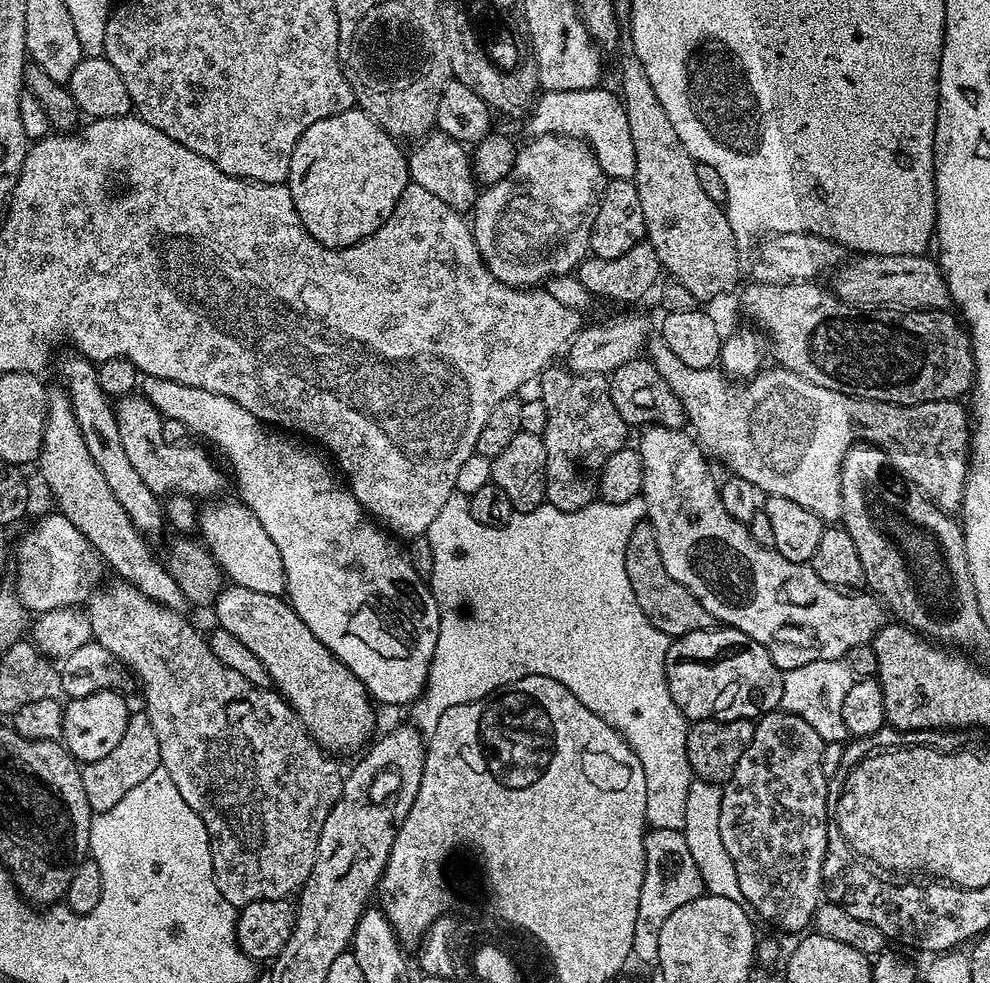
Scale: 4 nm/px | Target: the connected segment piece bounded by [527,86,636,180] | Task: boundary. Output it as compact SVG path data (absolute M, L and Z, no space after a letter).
M604 86L590 90L544 92L527 113L531 135L571 136L574 140L582 140L595 154L598 166L602 166L608 180L632 180L636 174L634 138L630 138L624 101L615 91L612 92L607 92Z

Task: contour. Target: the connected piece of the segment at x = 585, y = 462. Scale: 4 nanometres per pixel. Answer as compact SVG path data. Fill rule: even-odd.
M549 366L540 373L539 399L546 406L546 490L547 503L558 510L577 512L597 499L600 486L600 470L618 449L625 447L624 440L630 432L622 414L614 410L614 398L610 398L608 376L578 374L567 366Z

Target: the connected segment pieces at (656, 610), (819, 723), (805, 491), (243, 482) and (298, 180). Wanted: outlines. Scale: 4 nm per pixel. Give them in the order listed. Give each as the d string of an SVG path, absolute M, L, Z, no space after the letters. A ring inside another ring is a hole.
M647 522L634 526L630 542L626 542L626 578L630 578L630 590L634 590L638 606L642 606L642 614L646 614L646 618L650 618L650 622L662 630L662 634L675 638L713 627L714 621L706 606L702 606L702 602L698 602L698 598L694 598L686 586L674 582L670 574L666 574L662 554L658 554L656 532Z
M845 659L819 660L784 672L780 708L809 722L825 743L841 743L848 736L842 705L847 691L856 679Z
M663 338L655 339L646 344L647 351L652 351L650 359L678 394L695 439L705 453L730 464L735 475L754 482L765 497L790 498L822 521L839 521L844 456L849 448L867 442L885 453L891 467L943 512L955 513L963 505L970 412L960 400L921 404L867 400L814 386L779 366L765 367L747 383L733 382L719 367L686 366Z
M167 382L166 390L168 390L169 418L177 420L180 424L185 424L190 431L205 436L228 459L228 464L232 467L233 474L236 475L236 488L240 491L241 498L244 499L245 505L231 504L230 501L224 500L225 498L220 498L215 502L205 503L208 505L205 508L203 505L198 512L198 532L199 535L204 535L202 543L207 548L208 553L216 559L221 573L231 583L246 586L246 590L258 590L258 594L284 596L286 592L286 599L298 614L298 618L302 618L302 622L306 622L306 626L310 626L313 641L317 645L325 644L333 652L331 655L335 659L341 660L364 683L364 689L373 701L380 703L381 700L384 704L409 703L408 705L411 705L421 699L428 686L430 662L434 658L434 646L438 642L438 634L440 633L440 607L433 598L431 587L426 583L425 577L423 580L418 574L420 573L418 568L411 564L409 557L404 552L403 554L400 553L399 546L395 544L397 541L364 511L364 508L354 498L352 489L343 479L338 478L337 469L329 463L325 453L287 431L271 424L264 424L258 418L254 418L254 414L250 414L250 410L242 410L242 406L238 406L238 402L230 402L230 398L222 398L222 394L214 394L210 390L202 390L198 386L182 386L178 382ZM251 511L256 515L256 520L248 520L252 516Z
M358 107L347 108L342 114L314 122L298 138L290 158L286 186L306 230L323 248L349 248L373 236L390 218L404 187L410 183L408 157L405 149L389 136L380 123Z

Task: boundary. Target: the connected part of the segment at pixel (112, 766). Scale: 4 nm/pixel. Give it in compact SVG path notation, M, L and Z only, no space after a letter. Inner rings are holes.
M130 720L122 739L105 758L85 763L81 767L83 789L93 813L108 812L113 809L130 790L154 774L154 770L160 767L160 758L161 750L152 725L147 720L140 722Z

